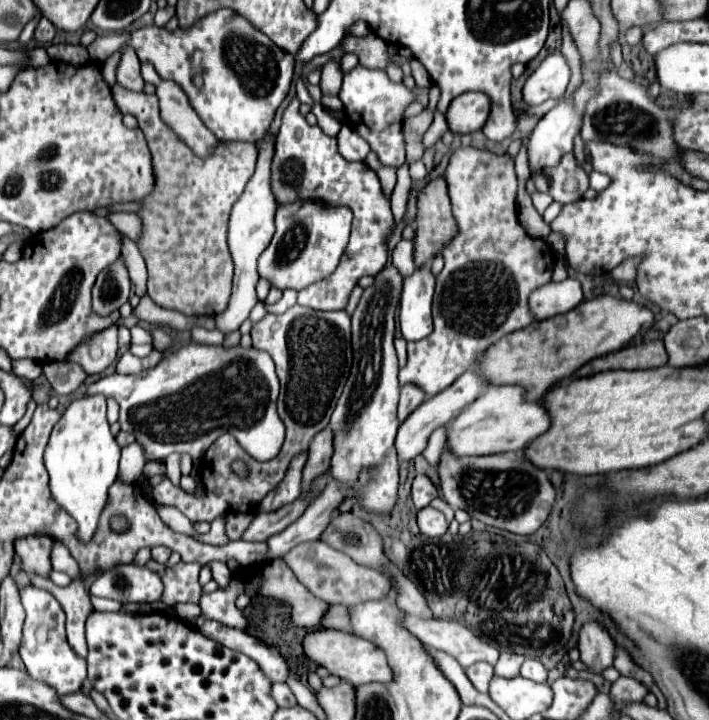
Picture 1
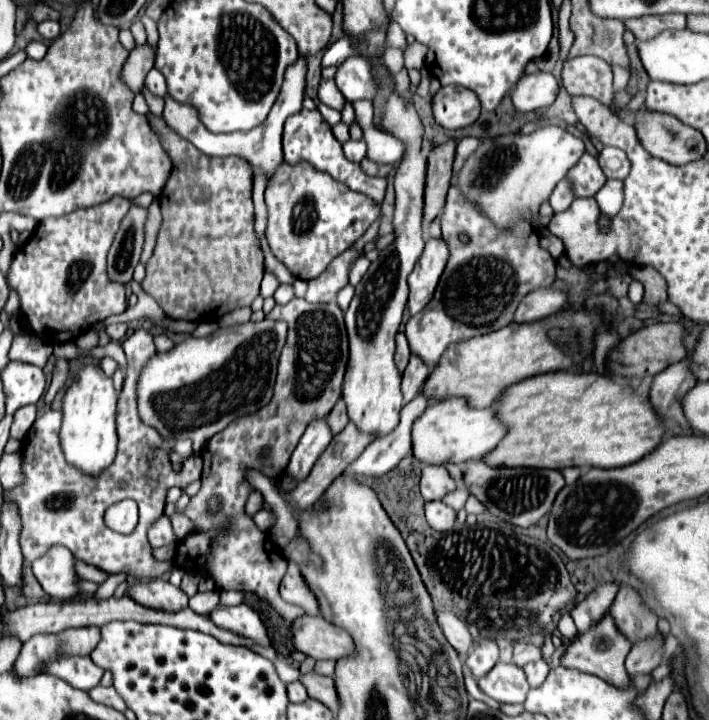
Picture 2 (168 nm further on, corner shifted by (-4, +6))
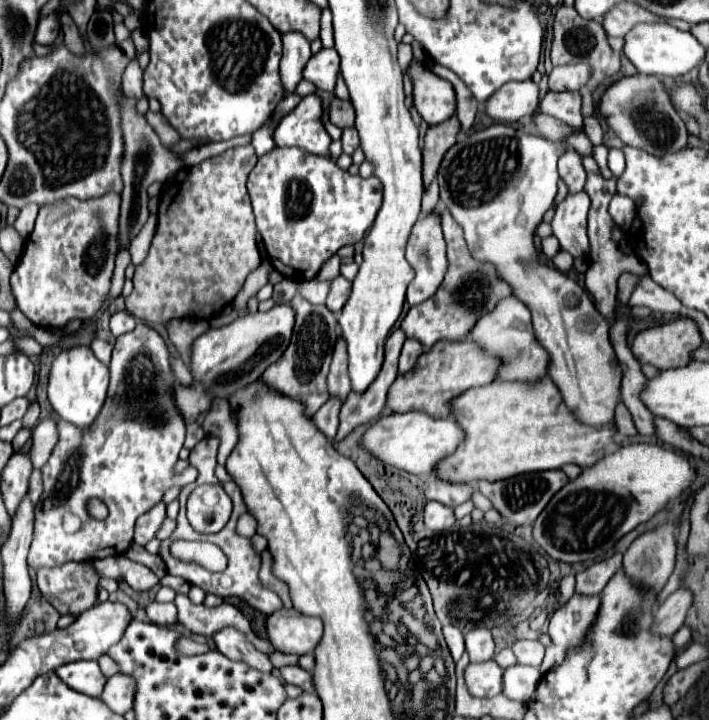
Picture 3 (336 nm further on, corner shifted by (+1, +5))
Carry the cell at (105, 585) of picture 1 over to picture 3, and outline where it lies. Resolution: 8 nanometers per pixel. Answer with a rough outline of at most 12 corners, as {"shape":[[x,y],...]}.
{"shape":[[151,600],[147,618],[159,626],[177,624],[175,602]]}

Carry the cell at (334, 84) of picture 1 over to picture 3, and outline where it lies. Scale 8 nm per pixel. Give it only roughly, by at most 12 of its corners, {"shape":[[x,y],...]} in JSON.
{"shape":[[333,96],[329,120],[339,128],[353,126],[351,102]]}

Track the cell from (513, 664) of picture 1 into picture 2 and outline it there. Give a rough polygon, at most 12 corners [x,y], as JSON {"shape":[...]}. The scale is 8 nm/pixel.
{"shape":[[514,643],[512,661],[518,667],[542,659],[540,647]]}

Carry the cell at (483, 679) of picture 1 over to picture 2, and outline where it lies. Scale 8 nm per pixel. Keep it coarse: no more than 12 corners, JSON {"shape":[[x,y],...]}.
{"shape":[[484,639],[466,659],[476,679],[498,663],[498,645]]}

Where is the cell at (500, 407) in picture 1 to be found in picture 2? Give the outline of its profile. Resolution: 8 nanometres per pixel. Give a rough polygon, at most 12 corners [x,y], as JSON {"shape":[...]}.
{"shape":[[428,405],[412,455],[446,465],[482,459],[504,437],[494,409]]}

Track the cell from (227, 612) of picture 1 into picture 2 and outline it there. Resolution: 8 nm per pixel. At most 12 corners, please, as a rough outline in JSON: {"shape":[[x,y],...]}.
{"shape":[[248,605],[216,607],[210,619],[226,631],[270,647],[264,623]]}

